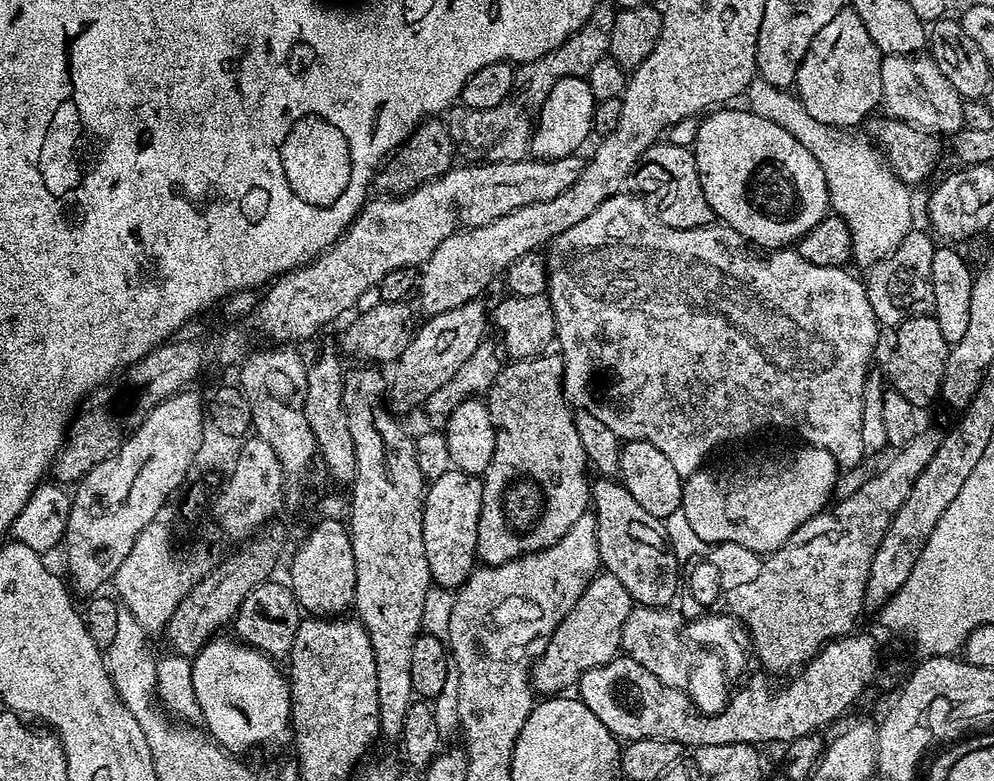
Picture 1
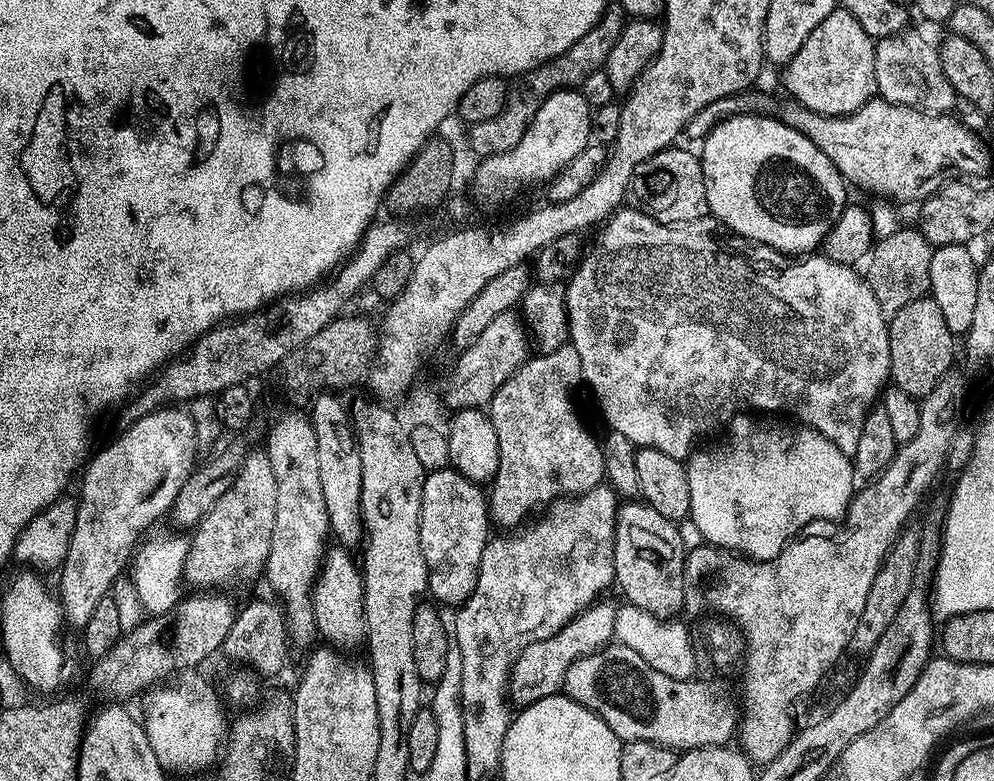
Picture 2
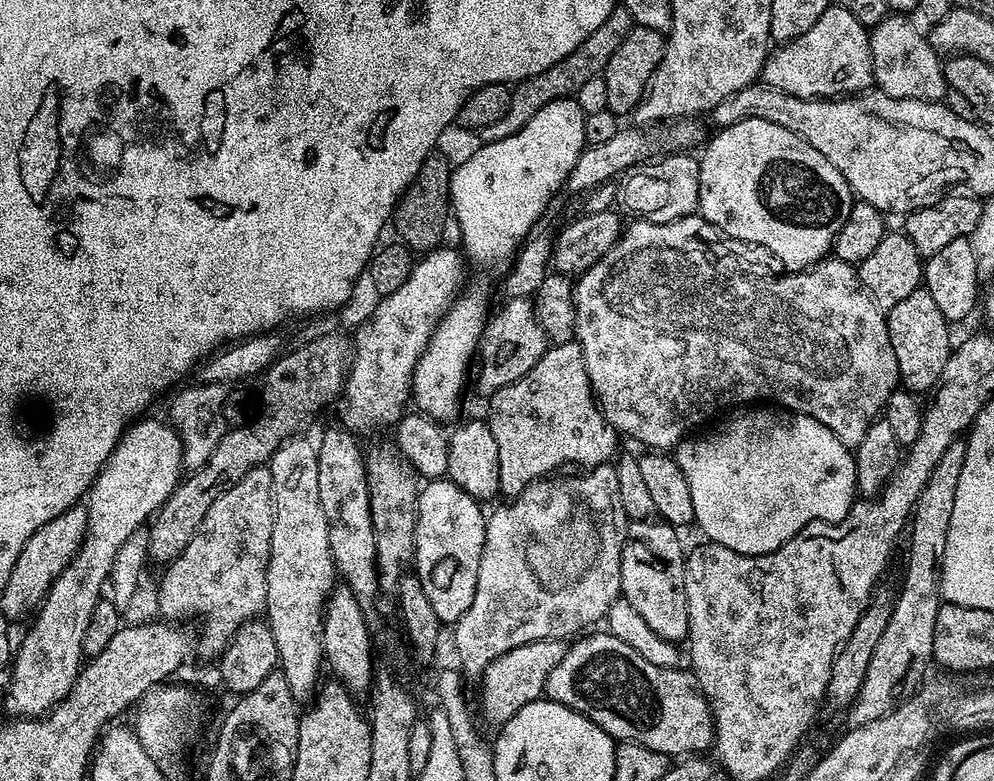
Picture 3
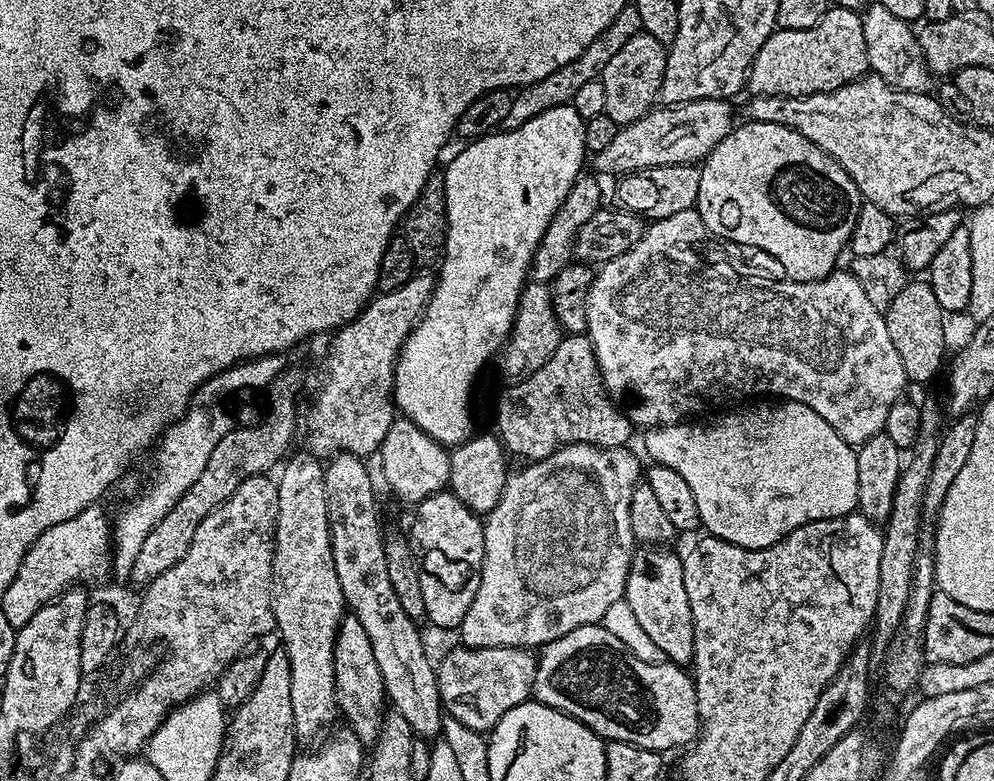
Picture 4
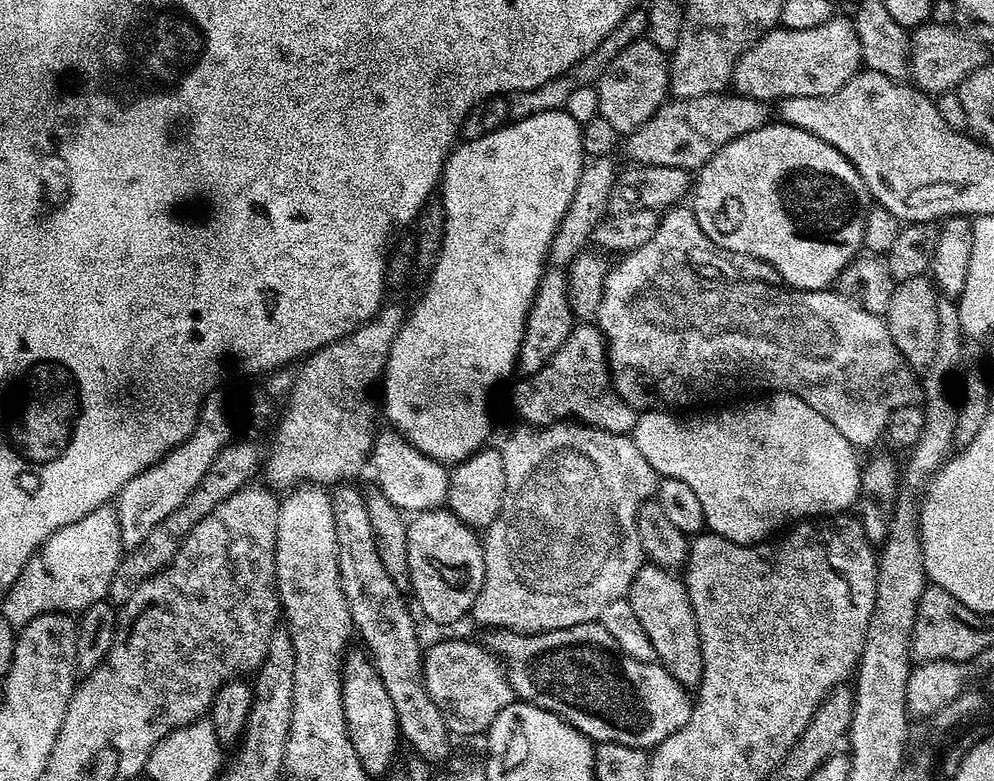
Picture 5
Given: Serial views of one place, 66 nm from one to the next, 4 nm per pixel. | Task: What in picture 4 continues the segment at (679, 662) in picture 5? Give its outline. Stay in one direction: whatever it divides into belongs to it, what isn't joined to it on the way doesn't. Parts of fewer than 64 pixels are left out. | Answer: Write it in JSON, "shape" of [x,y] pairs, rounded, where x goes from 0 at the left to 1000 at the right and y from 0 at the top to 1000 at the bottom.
{"shape":[[[644,699],[636,708],[634,735],[630,740],[628,768],[638,781],[638,791],[646,807],[658,817],[666,837],[675,849],[685,853],[696,850],[698,837],[698,791],[690,766],[688,718],[672,699]]]}

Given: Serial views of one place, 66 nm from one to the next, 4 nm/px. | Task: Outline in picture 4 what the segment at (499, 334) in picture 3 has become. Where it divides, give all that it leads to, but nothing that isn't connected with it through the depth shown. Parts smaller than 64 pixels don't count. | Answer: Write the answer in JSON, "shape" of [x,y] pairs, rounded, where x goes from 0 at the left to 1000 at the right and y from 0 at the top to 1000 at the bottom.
{"shape":[[[532,360],[523,374],[521,392],[512,434],[507,437],[501,452],[503,471],[512,490],[523,490],[549,466],[567,431],[567,424],[556,397],[554,367]]]}

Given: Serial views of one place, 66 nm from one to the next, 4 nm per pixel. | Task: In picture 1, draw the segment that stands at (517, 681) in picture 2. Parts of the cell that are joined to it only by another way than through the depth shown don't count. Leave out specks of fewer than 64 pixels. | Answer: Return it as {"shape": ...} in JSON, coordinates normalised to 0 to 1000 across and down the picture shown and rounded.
{"shape":[[[601,735],[538,841],[533,862],[536,882],[540,887],[547,886],[543,889],[566,887],[574,876],[575,880],[582,877],[590,858],[598,858],[618,844],[625,834],[626,804],[630,802],[630,791],[634,791],[637,777],[630,750],[626,750],[620,738]]]}

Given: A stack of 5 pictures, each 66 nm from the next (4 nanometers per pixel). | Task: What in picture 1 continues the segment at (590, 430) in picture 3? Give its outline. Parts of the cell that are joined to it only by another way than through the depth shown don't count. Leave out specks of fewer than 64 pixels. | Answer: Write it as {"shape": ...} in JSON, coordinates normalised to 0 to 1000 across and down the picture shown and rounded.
{"shape":[[[548,453],[539,456],[536,461],[517,461],[508,465],[504,476],[500,479],[499,488],[489,503],[489,516],[493,525],[493,535],[497,540],[497,586],[493,586],[493,597],[489,597],[485,611],[487,617],[485,622],[485,658],[481,668],[479,711],[488,723],[494,725],[508,722],[510,717],[552,702],[571,682],[573,673],[577,673],[577,668],[581,668],[581,663],[590,659],[594,650],[594,613],[592,615],[594,595],[592,584],[586,574],[586,561],[581,561],[581,551],[577,545],[576,524],[567,504],[567,462],[562,455]]]}

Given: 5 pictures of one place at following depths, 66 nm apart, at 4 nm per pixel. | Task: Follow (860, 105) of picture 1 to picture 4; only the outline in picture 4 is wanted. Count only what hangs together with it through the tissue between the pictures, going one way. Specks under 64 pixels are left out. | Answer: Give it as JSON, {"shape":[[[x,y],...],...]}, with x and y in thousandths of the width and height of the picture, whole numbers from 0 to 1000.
{"shape":[[[834,9],[834,15],[824,22],[819,33],[811,38],[782,35],[767,54],[767,64],[759,74],[753,91],[751,113],[757,123],[814,123],[824,118],[838,118],[865,101],[874,91],[871,74],[871,47],[867,44],[866,17],[859,12]]]}

